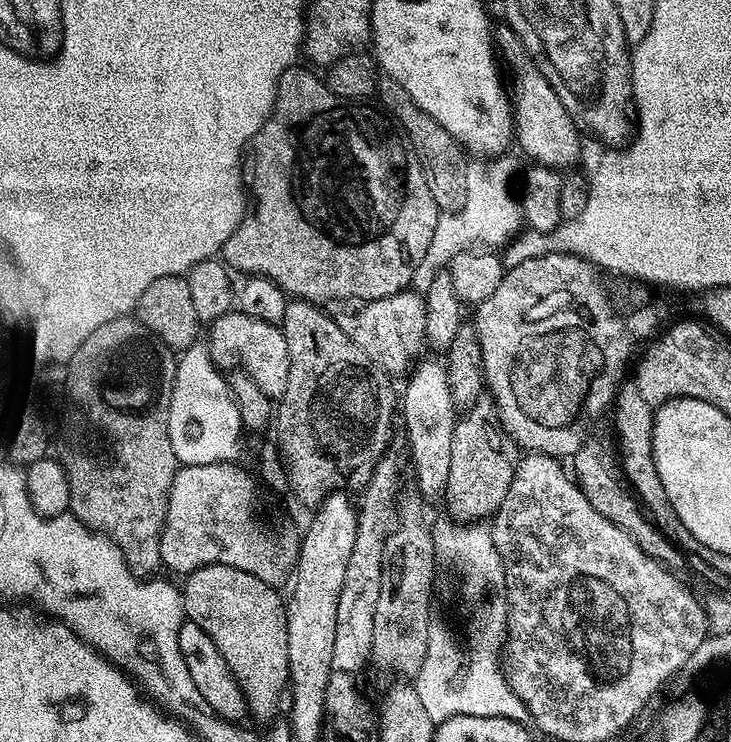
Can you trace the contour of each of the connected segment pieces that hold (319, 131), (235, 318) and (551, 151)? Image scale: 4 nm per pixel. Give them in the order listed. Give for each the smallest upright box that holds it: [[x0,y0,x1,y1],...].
[[222,66,442,306],[206,310,290,398],[494,27,582,170]]

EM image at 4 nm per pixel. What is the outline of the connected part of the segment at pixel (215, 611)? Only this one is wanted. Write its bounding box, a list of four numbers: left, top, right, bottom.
[182,564,290,720]

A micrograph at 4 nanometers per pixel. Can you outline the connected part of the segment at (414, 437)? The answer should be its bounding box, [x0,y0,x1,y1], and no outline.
[404,360,458,500]

